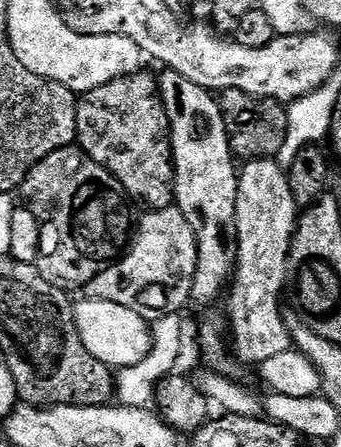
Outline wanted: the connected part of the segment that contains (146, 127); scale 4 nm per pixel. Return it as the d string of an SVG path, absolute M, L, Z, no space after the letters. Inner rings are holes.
M137 71L130 73L126 77L116 77L110 83L106 83L97 89L91 89L89 93L83 94L79 98L76 107L76 141L79 148L83 149L88 156L93 157L102 167L106 167L118 179L118 183L122 183L122 187L128 192L129 198L133 202L141 201L142 204L148 205L149 210L166 209L173 204L174 194L176 191L176 164L172 162L172 132L170 131L170 123L166 115L166 107L164 101L160 97L160 83L155 76L144 73L145 71Z

